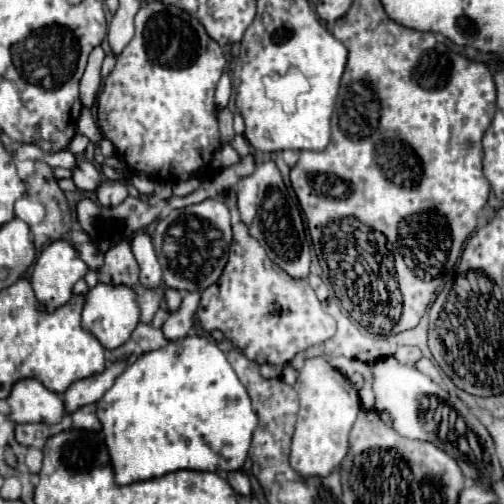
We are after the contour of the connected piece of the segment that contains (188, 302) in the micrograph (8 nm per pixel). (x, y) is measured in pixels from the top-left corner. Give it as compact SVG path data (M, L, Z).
M185 293L181 307L169 315L169 319L163 325L163 335L169 341L187 337L193 331L195 325L195 311L199 307L199 293Z

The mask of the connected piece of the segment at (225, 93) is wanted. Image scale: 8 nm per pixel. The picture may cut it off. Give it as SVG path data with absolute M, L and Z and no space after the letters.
M223 73L221 79L219 79L219 83L217 83L217 91L215 91L215 103L217 103L217 107L219 109L227 107L229 97L231 97L231 79L229 79L227 73Z

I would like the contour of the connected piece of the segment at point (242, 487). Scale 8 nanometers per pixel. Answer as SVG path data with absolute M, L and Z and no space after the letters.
M231 471L231 473L227 473L227 481L229 481L229 485L239 495L251 495L251 481L249 481L247 473L243 473L243 471Z

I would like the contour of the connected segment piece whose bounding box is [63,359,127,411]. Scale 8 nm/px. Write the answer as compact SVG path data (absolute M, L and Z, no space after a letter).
M121 359L121 361L115 361L111 363L103 373L99 375L93 375L93 377L87 377L87 379L81 379L81 381L75 381L67 393L63 395L63 399L67 401L67 411L75 411L83 405L89 405L89 403L95 403L103 397L103 393L113 385L115 377L119 377L119 373L123 373L127 369L127 359Z

